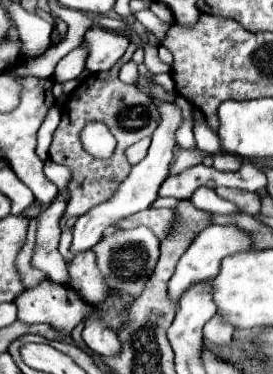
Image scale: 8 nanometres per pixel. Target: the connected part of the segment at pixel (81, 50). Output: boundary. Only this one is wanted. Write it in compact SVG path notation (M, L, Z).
M81 43L79 47L75 47L73 51L69 51L55 67L55 79L59 83L65 83L69 79L77 79L81 75L81 71L85 69L85 59L87 59L87 47Z

